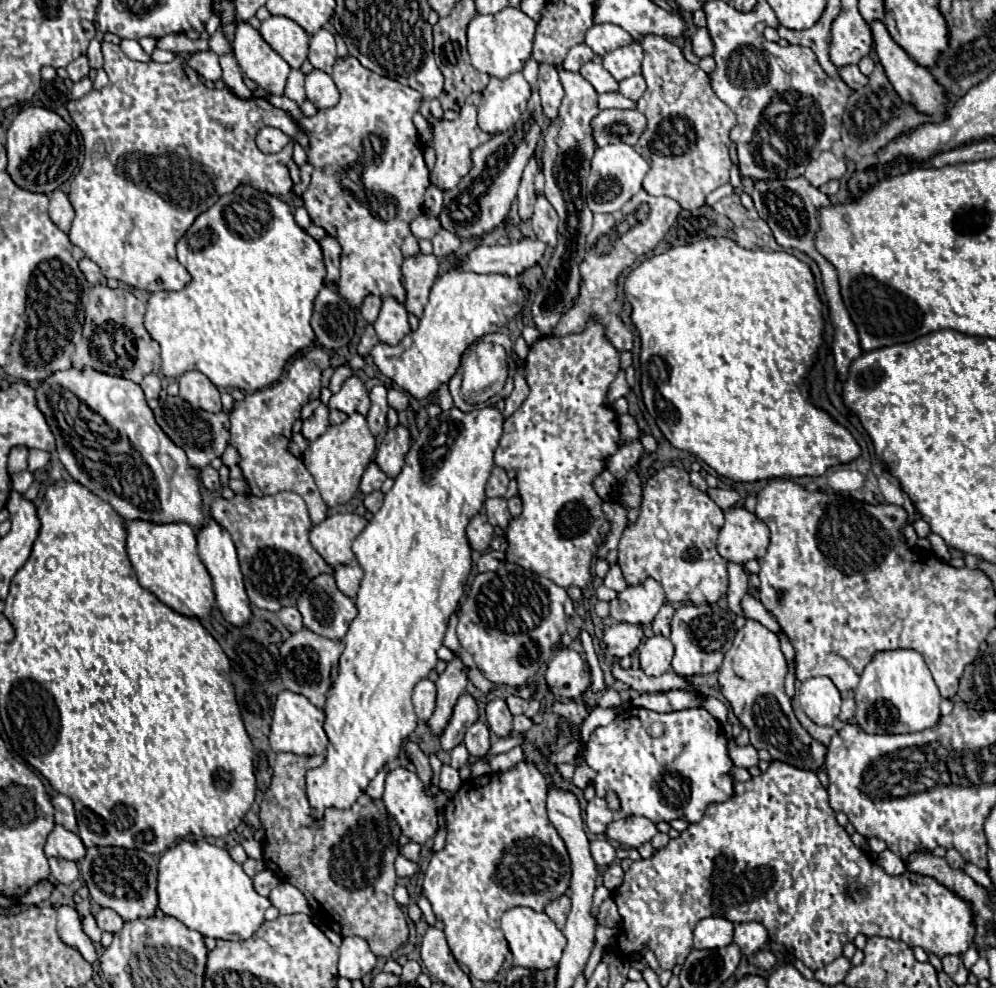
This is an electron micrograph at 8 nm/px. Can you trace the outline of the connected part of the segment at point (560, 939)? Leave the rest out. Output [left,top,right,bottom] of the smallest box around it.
[502,906,566,970]

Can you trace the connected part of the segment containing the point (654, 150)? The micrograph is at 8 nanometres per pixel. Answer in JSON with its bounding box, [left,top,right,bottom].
[634,36,736,210]

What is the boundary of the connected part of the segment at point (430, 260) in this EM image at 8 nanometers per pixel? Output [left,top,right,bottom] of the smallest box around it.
[402,254,438,318]

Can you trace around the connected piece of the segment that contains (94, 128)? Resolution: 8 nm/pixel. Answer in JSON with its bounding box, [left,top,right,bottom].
[68,42,300,292]

